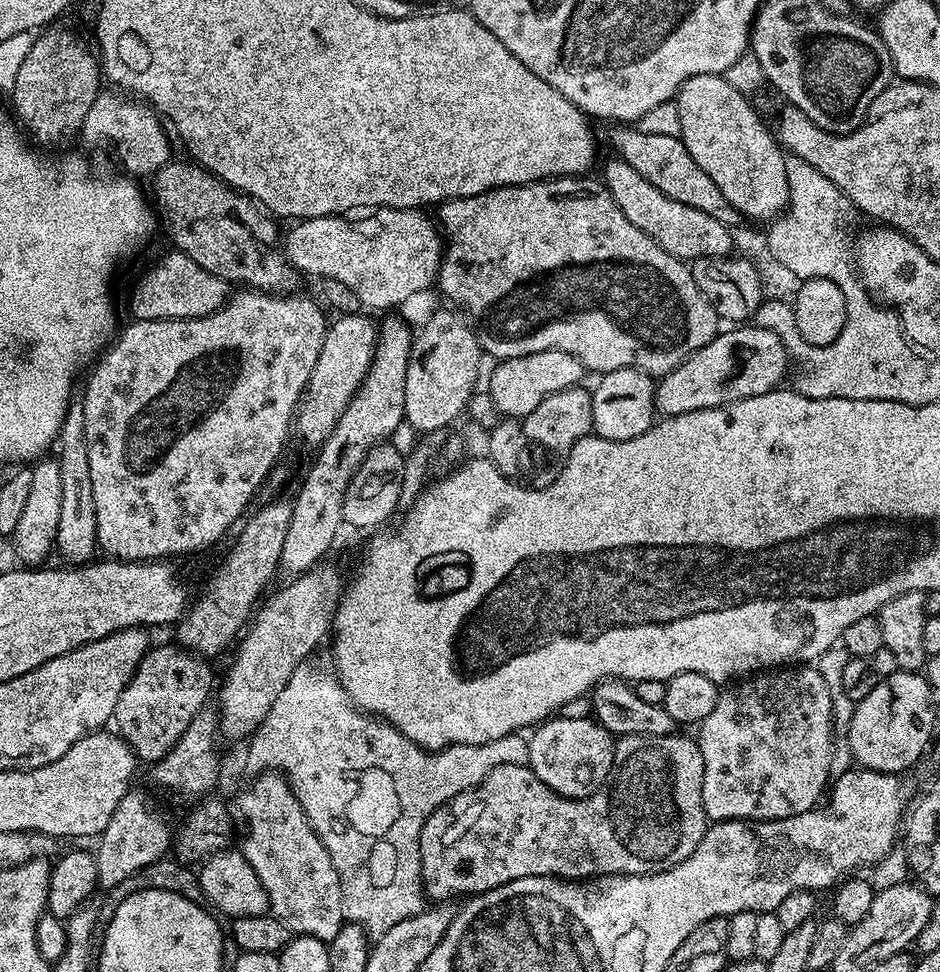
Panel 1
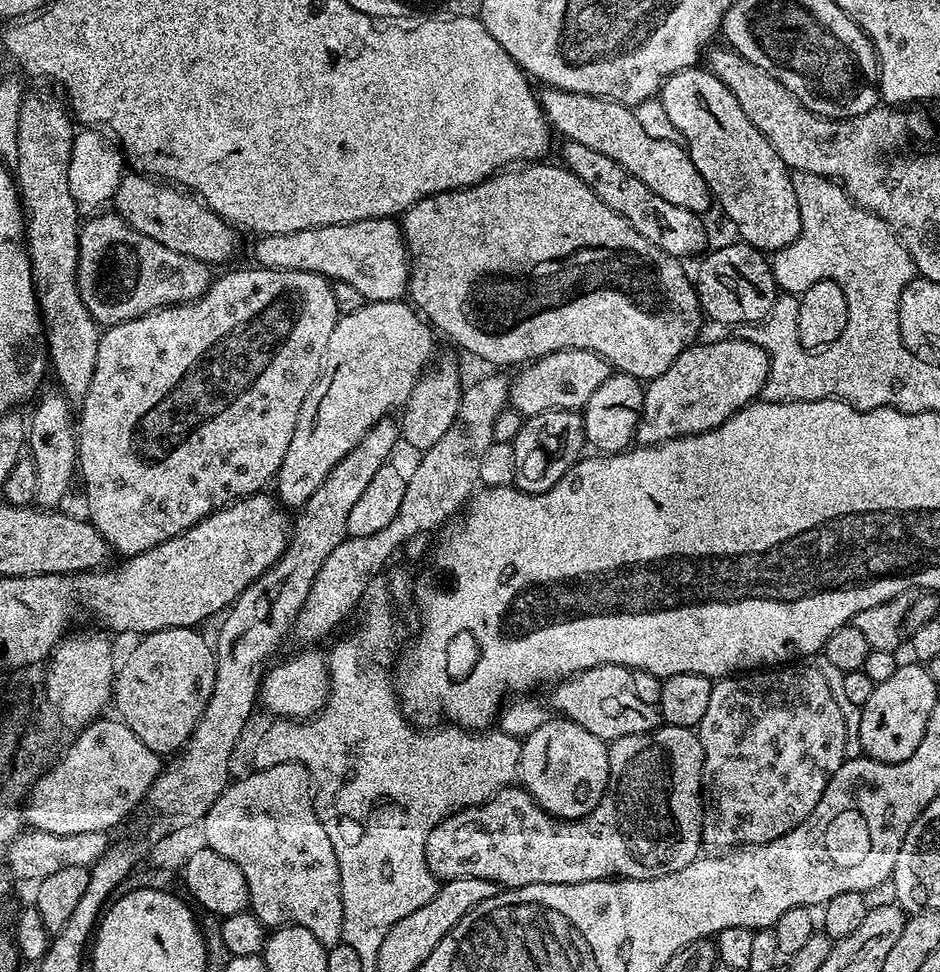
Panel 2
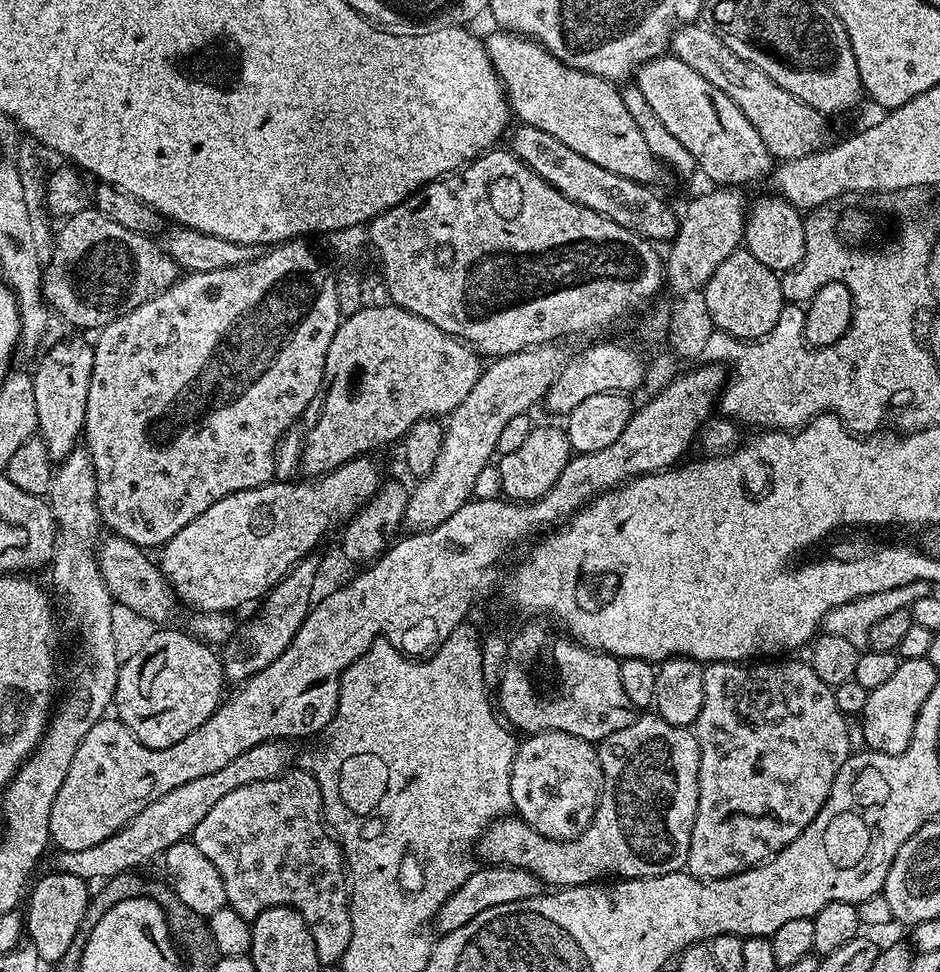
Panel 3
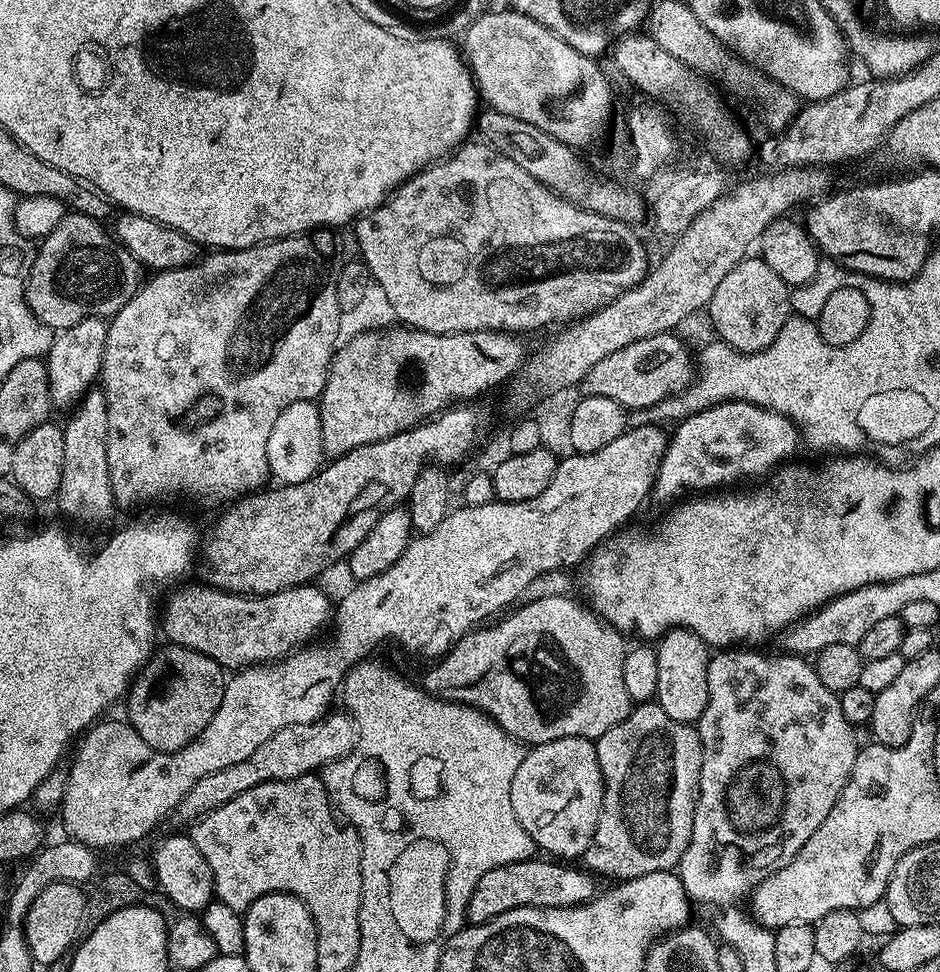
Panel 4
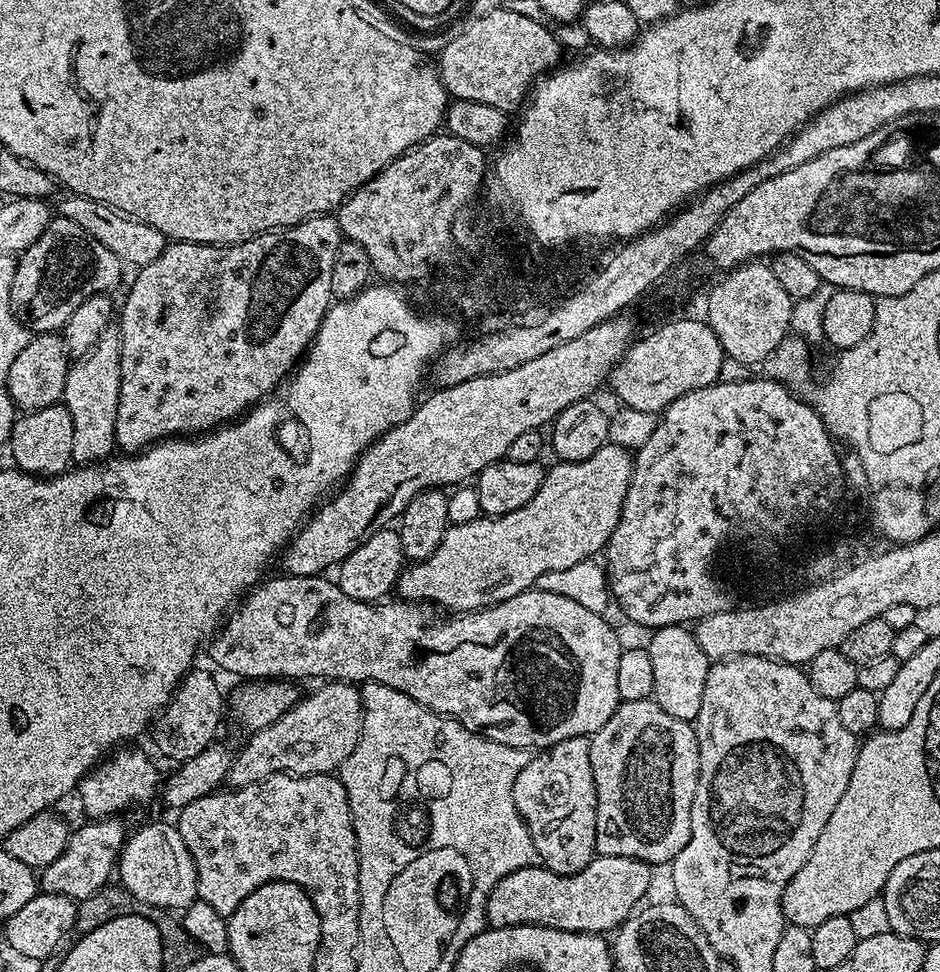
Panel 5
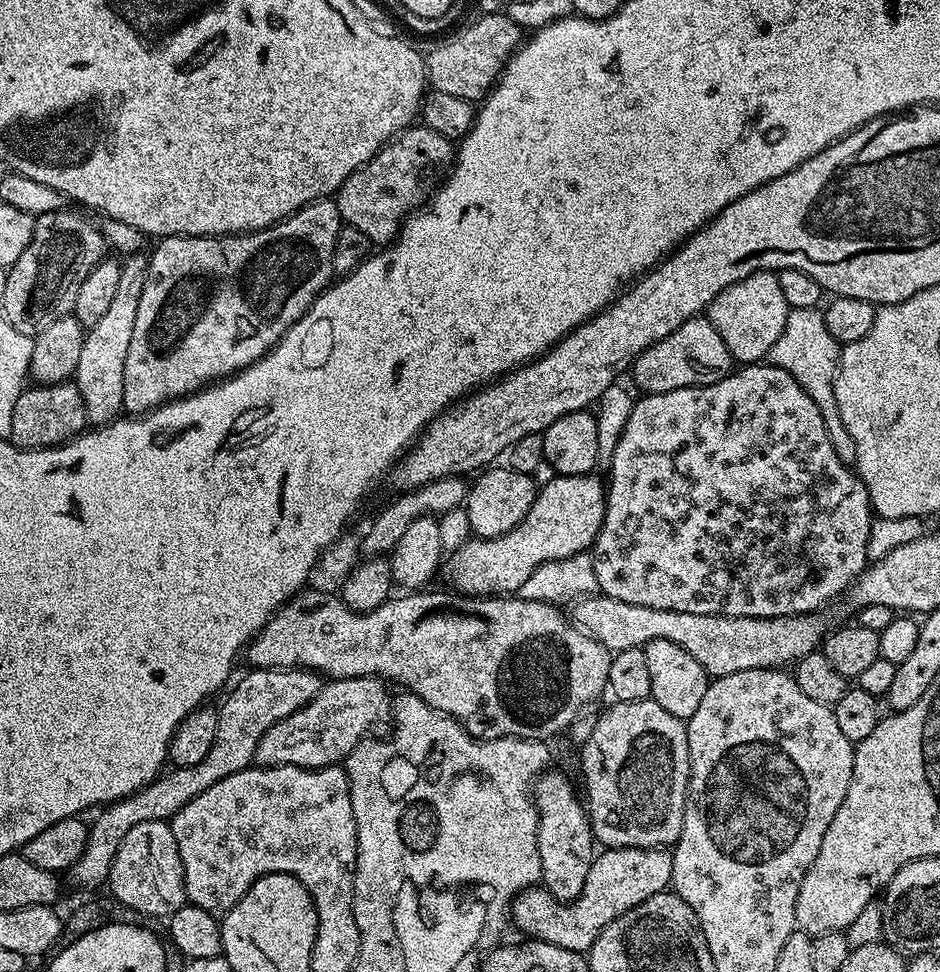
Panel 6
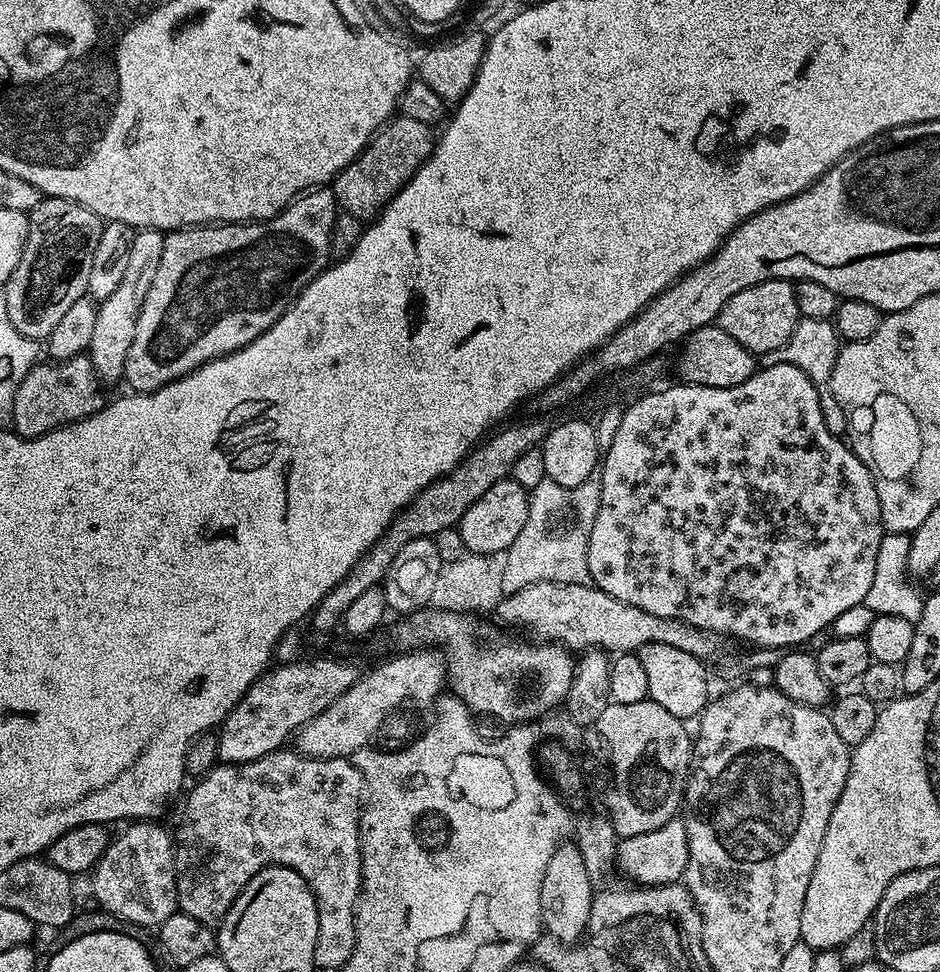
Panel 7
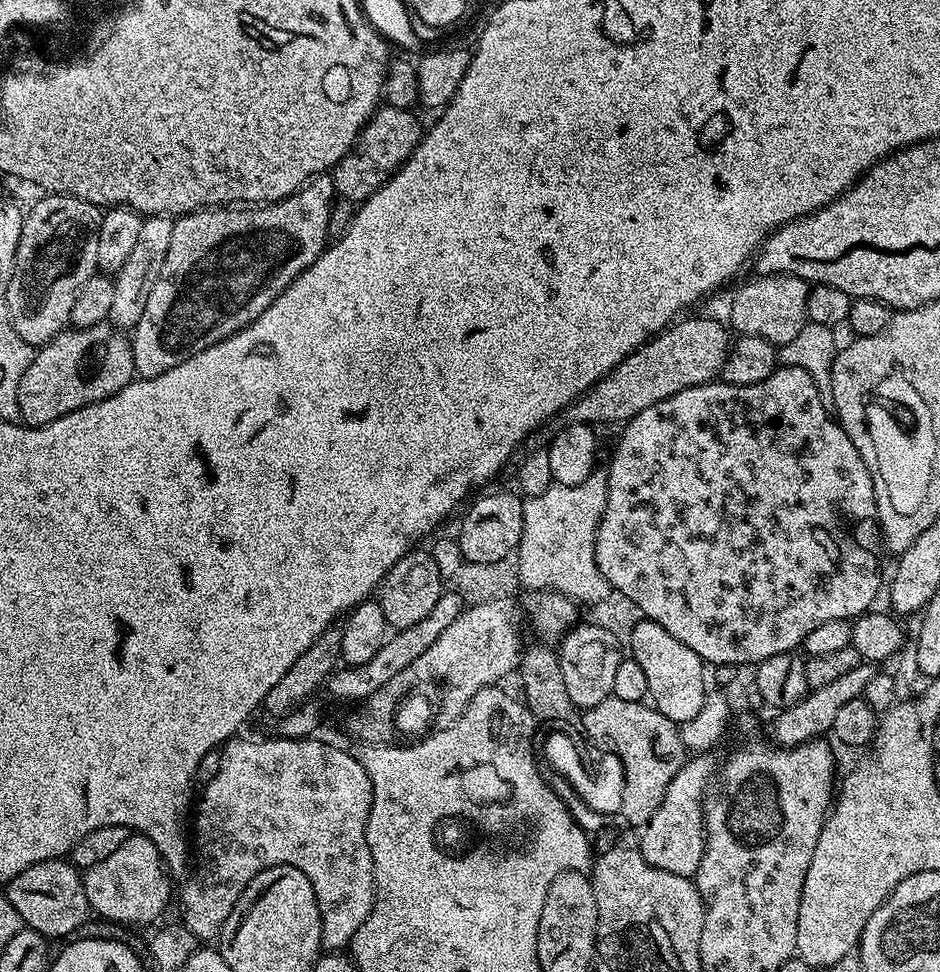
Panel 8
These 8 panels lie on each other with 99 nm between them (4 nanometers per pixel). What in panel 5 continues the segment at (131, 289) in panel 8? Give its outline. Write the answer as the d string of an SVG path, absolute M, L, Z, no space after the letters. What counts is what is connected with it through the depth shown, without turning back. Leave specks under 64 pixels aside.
M110 326L100 335L94 350L75 357L68 365L64 399L70 410L70 422L74 422L74 454L76 466L99 464L113 455L116 448L116 423L118 422L118 398L122 386L122 346L120 329Z

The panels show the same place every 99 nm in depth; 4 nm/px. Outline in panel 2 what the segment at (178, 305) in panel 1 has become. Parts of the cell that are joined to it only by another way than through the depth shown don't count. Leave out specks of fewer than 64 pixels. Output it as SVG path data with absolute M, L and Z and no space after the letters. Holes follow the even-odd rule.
M117 214L96 216L93 220L85 219L80 224L80 253L76 267L76 285L80 291L86 310L90 310L93 320L101 326L121 324L134 318L142 318L146 314L156 312L159 308L169 308L175 304L188 304L192 300L202 298L212 285L214 272L209 265L198 258L188 257L162 246L153 238L146 237L138 230L132 229ZM132 260L136 263L136 277L132 280Z

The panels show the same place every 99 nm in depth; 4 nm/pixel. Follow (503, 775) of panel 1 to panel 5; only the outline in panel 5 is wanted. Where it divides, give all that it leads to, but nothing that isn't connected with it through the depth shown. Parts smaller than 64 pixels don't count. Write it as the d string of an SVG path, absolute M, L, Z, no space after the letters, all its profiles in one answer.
M649 698L621 702L610 722L589 739L590 762L596 773L596 850L602 856L625 856L653 866L667 865L690 842L690 810L700 773L695 727L679 720Z

